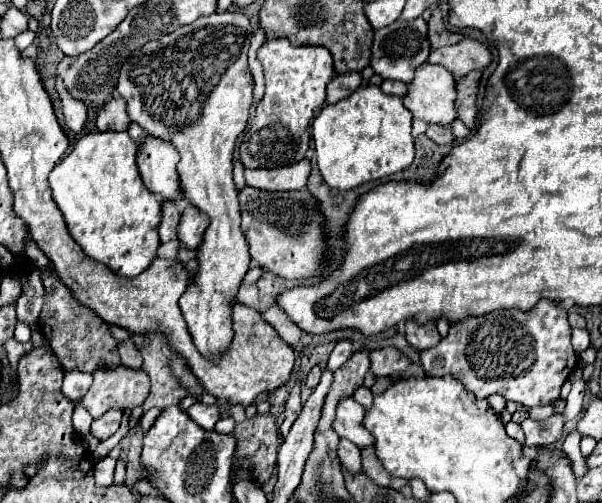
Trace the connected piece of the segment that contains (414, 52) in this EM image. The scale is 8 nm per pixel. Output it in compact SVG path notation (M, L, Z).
M423 18L415 20L397 20L385 28L375 30L373 46L371 46L371 68L375 74L381 78L391 78L391 80L401 80L401 82L411 82L413 72L417 66L421 66L431 52L429 40L427 40L427 22Z

